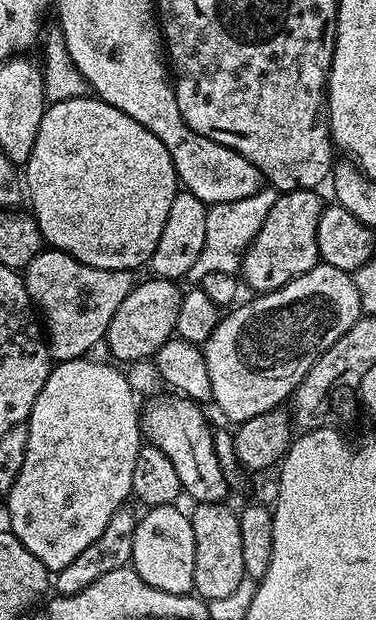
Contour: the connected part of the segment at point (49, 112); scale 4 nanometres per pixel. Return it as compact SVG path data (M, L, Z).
M96 96L63 100L46 105L45 115L39 124L39 132L35 136L35 148L31 148L31 156L23 166L23 186L27 191L27 202L33 205L31 214L37 227L41 229L41 237L52 249L62 250L65 254L70 254L72 258L91 268L132 270L134 272L140 271L140 266L142 269L155 252L155 248L159 244L159 236L163 236L163 224L167 224L167 212L171 209L171 200L175 200L179 189L177 169L163 140L159 140L159 136L147 132L147 128L143 128L143 124L139 124L131 116L119 112L119 108L101 101Z

